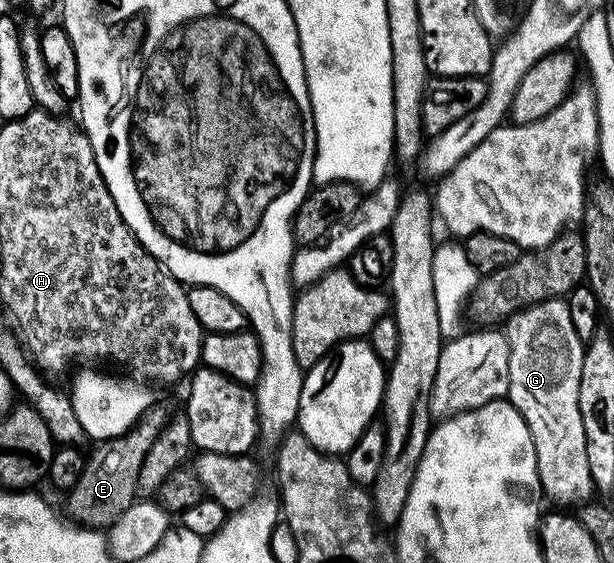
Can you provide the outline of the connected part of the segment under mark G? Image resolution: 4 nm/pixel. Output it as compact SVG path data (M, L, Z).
M565 298L538 303L538 347L526 347L526 315L528 307L515 311L504 323L510 350L508 402L524 417L532 433L543 496L549 502L581 505L596 491L592 469L588 469L588 445L578 400L584 341L572 329Z

